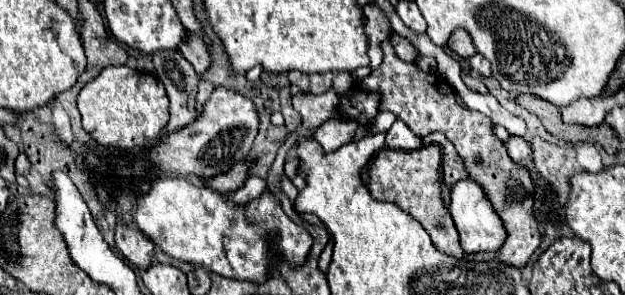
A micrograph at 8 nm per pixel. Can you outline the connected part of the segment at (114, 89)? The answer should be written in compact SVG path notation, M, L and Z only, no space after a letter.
M127 65L103 69L77 97L83 129L91 139L101 147L121 151L137 151L151 145L169 123L169 104L165 87L157 77L129 69Z

